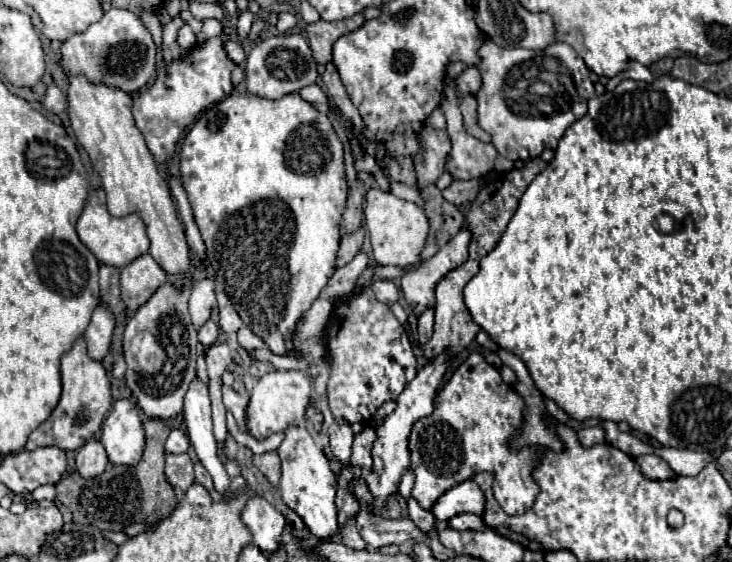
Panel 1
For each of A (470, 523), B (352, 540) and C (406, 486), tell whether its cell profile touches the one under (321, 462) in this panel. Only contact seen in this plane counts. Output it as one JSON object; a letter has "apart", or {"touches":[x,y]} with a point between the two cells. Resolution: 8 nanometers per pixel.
{"A":"apart","B":{"touches":[336,534]},"C":"apart"}

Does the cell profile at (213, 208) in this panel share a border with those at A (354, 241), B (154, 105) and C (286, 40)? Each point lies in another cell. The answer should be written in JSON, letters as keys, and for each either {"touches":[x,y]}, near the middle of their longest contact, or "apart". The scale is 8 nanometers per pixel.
{"A":{"touches":[338,250]},"B":{"touches":[199,116]},"C":{"touches":[269,97]}}

